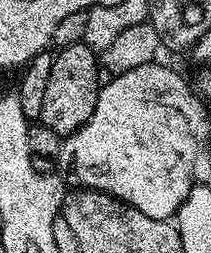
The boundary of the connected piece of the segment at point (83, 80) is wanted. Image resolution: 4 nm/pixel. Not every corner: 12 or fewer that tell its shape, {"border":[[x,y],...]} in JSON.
{"border":[[58,48],[38,122],[60,137],[93,117],[97,52]]}

